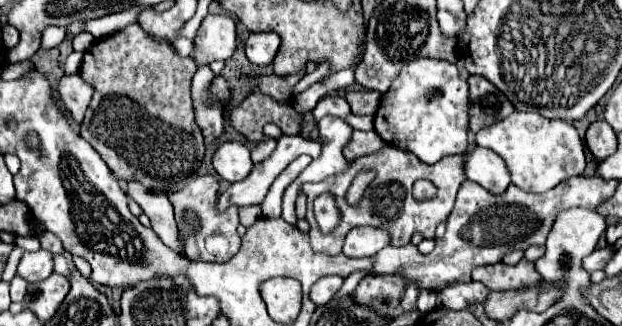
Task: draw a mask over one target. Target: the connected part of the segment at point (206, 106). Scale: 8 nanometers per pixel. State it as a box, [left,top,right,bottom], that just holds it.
[191,66,223,144]

